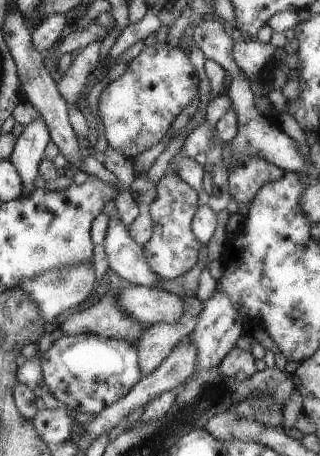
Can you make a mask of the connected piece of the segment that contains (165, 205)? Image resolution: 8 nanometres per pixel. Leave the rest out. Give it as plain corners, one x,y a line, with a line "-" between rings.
165,172
156,183
156,198
147,210
152,216
154,230
152,238
145,245
144,254
153,270
164,280
174,280
177,276
186,274
198,262
198,252
201,247
200,240
192,232
191,222
198,210
198,194
190,184
184,182
178,173

